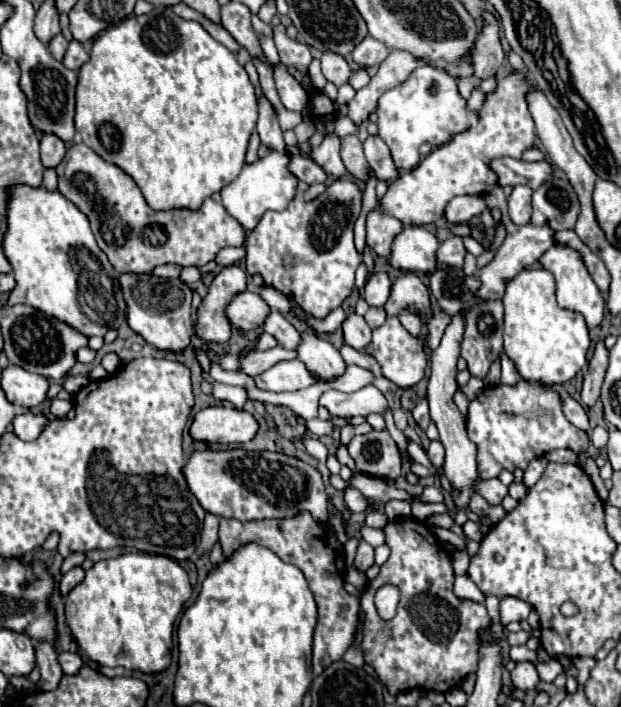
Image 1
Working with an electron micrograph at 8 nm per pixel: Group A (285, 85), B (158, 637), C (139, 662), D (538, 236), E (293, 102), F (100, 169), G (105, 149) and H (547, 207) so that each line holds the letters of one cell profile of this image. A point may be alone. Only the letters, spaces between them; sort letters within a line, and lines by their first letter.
A E
B C
D
F
G
H

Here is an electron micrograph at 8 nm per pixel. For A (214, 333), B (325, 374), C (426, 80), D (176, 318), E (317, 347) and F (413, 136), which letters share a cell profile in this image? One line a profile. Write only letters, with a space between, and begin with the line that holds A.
A
B E
C F
D

